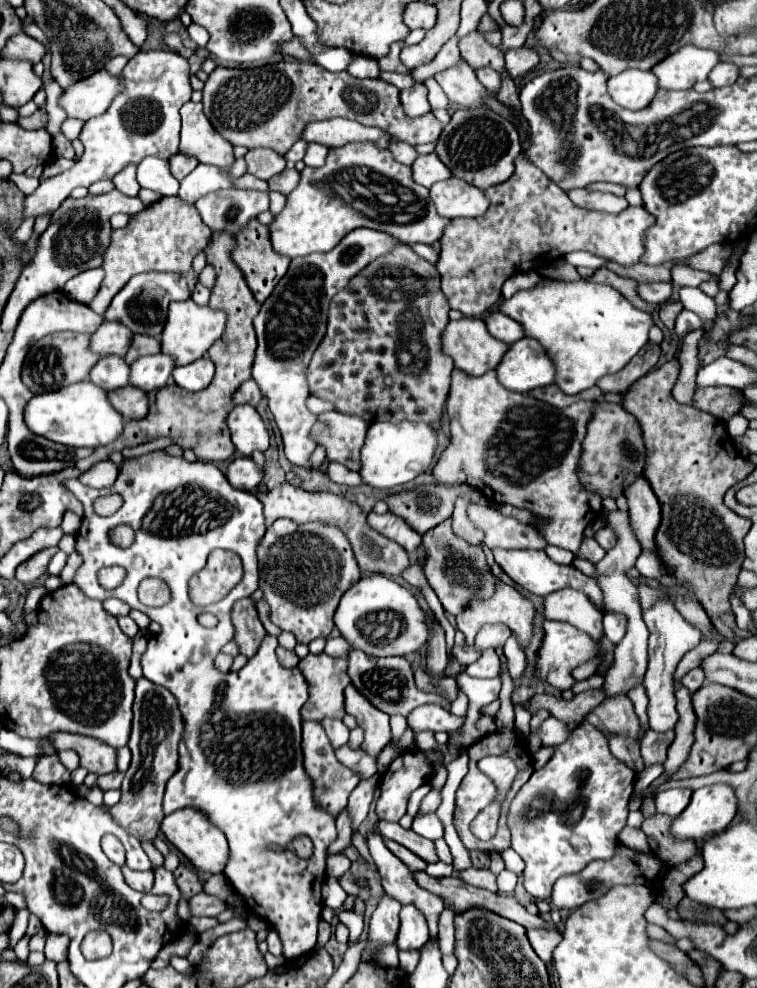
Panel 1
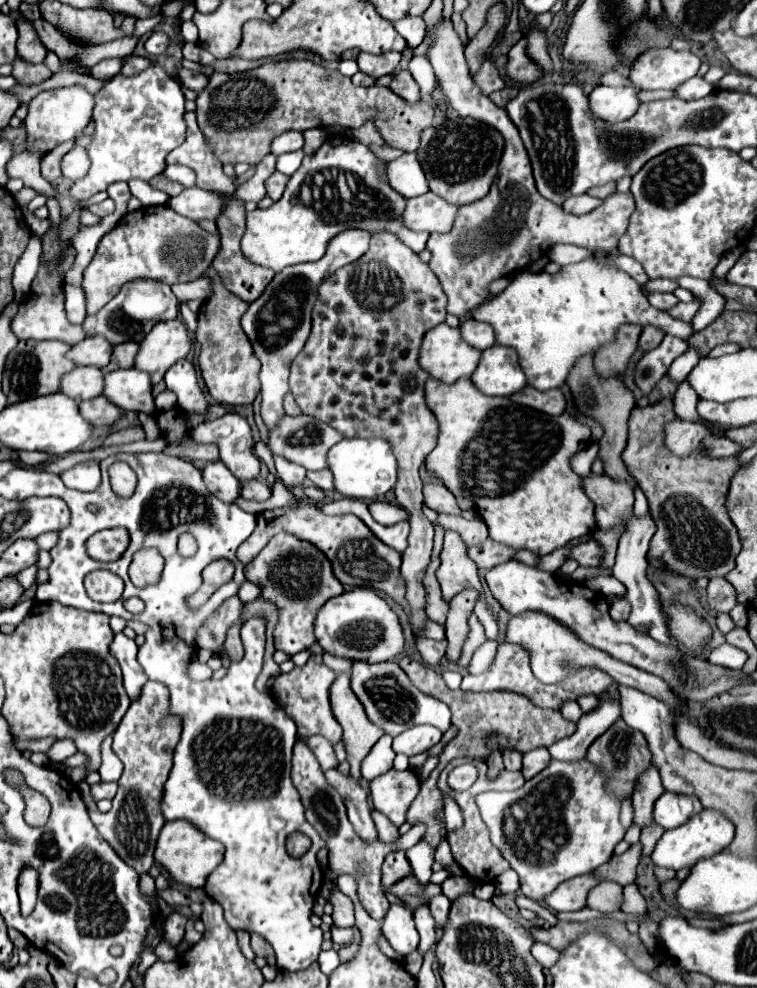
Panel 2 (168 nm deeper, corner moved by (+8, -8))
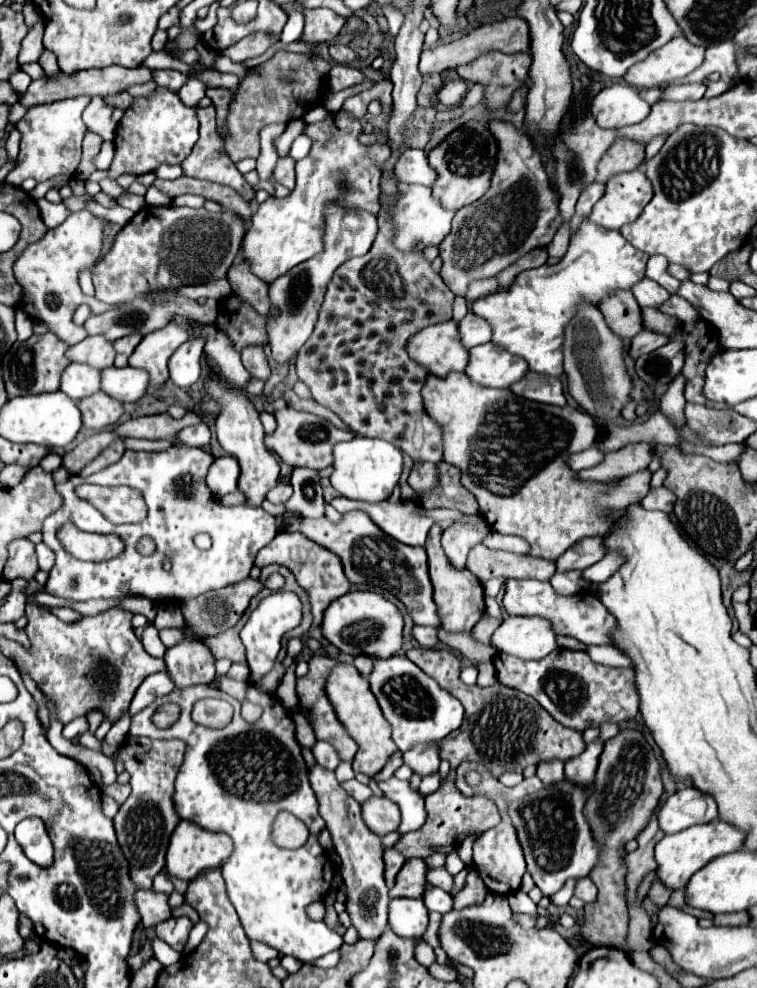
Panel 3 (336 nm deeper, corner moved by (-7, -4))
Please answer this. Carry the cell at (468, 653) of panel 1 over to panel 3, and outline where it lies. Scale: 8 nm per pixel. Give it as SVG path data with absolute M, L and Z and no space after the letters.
M415 625L413 635L415 635L415 639L419 641L421 647L435 649L435 647L439 645L439 637L437 637L437 629L435 629L435 627L421 627L421 625Z

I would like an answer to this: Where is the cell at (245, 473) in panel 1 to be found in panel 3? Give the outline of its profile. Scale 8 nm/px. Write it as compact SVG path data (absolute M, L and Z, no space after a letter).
M219 457L213 461L209 475L207 475L207 485L213 491L215 497L223 497L227 493L233 493L237 489L239 481L239 463L235 457Z

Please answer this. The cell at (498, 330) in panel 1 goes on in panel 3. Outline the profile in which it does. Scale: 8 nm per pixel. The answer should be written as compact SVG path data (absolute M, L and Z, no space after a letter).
M467 313L465 319L459 321L459 331L463 345L467 345L469 349L491 341L491 325L487 325L487 321L483 321L475 313Z

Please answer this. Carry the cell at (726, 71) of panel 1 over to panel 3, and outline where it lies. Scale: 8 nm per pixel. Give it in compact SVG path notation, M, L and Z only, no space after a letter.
M687 83L687 85L673 85L665 89L663 99L669 101L695 101L701 99L707 91L707 83Z

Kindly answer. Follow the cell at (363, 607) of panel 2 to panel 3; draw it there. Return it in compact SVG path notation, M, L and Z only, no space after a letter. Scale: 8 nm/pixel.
M351 591L335 599L323 619L323 635L335 647L349 655L369 655L369 657L393 657L403 645L403 613L395 603L373 591Z

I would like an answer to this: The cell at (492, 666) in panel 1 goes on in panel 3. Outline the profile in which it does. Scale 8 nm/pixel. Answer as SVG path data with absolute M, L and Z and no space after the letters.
M555 649L539 661L525 661L499 653L493 657L497 679L511 689L519 689L537 699L539 705L561 725L583 731L603 721L627 721L639 711L639 693L635 691L633 669L617 669L595 663L585 651Z

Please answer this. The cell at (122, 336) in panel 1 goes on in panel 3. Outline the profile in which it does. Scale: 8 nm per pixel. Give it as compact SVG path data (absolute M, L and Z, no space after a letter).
M95 335L95 337L87 337L81 343L73 345L67 351L67 357L77 363L87 363L95 369L107 369L113 365L115 347L113 347L113 341L107 341L105 337Z

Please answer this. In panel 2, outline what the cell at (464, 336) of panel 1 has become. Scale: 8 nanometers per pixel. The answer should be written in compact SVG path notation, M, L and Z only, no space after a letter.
M440 323L424 333L418 363L434 379L442 383L470 377L476 369L480 351L460 341L460 331Z

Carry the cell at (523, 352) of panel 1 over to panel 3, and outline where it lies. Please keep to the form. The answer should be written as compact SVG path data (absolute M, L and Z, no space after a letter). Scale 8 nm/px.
M495 343L473 347L465 369L473 383L497 389L509 389L515 381L521 381L527 371L527 361L523 361L523 357L515 357Z

